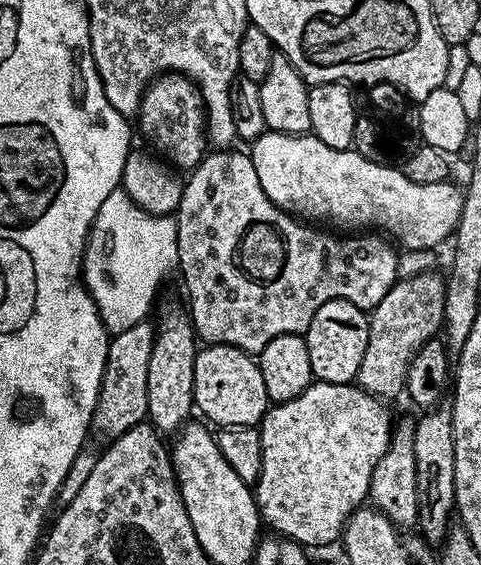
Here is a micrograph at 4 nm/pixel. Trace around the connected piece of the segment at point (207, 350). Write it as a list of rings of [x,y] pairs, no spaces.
[[[210,345],[197,352],[192,399],[195,408],[201,409],[209,417],[207,420],[216,427],[259,426],[264,414],[270,408],[266,395],[266,383],[262,383],[262,371],[259,364],[249,354],[229,345]]]

